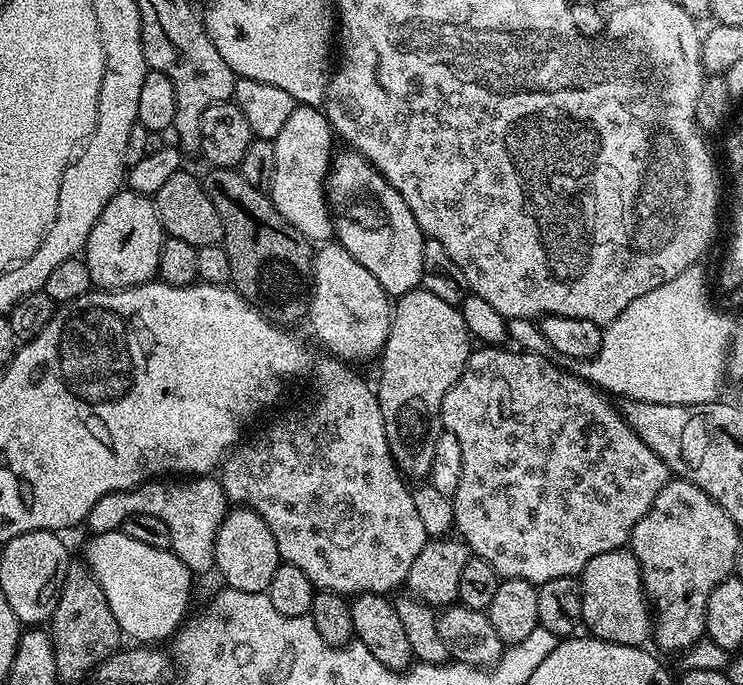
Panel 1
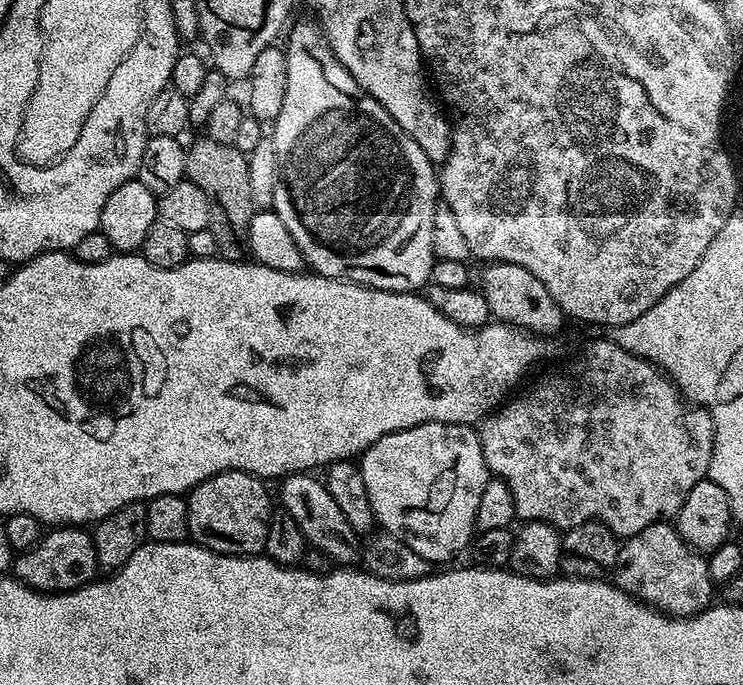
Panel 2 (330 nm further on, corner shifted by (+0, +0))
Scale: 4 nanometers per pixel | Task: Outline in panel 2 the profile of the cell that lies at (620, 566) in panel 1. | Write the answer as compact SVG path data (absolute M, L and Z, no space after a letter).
M668 522L646 526L646 530L638 530L638 534L627 537L621 543L614 583L623 592L635 596L640 603L675 617L694 616L714 600L714 581L708 573L707 559L690 547Z

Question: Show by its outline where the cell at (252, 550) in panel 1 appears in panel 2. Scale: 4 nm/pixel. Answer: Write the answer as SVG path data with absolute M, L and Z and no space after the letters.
M223 472L211 476L206 482L187 493L188 535L202 548L211 552L221 552L224 556L259 556L266 546L266 530L274 511L274 500L264 489L265 481L249 472Z

